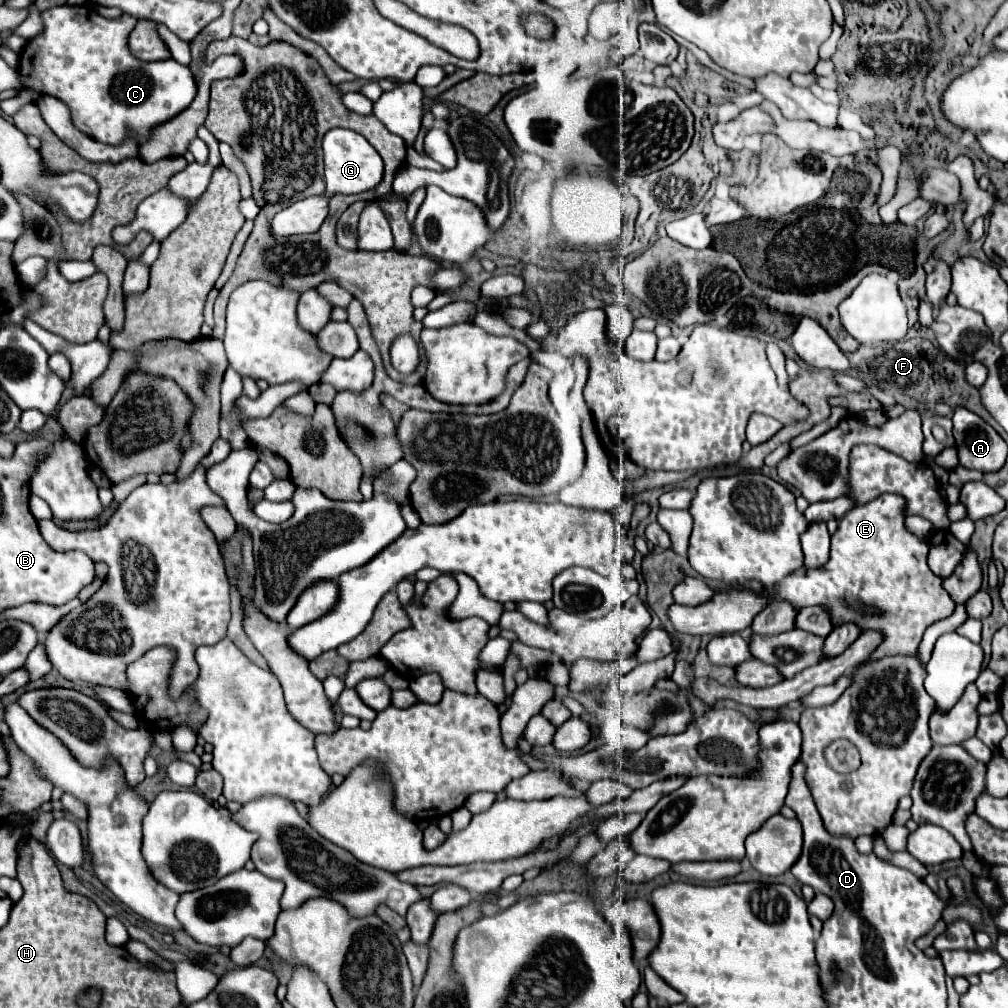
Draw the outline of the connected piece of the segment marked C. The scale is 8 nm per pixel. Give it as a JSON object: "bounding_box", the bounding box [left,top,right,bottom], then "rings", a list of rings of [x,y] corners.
{"bounding_box":[20,6,196,144],"rings":[[[56,6],[42,12],[44,30],[28,40],[20,52],[20,82],[22,88],[34,90],[36,94],[48,94],[62,100],[70,108],[72,124],[82,130],[82,134],[102,142],[102,144],[122,144],[128,138],[134,138],[138,144],[148,142],[154,128],[168,122],[186,110],[196,96],[196,82],[188,66],[178,64],[176,60],[160,62],[140,62],[128,50],[128,34],[138,20],[124,14],[116,20],[106,20],[88,6]]]}

